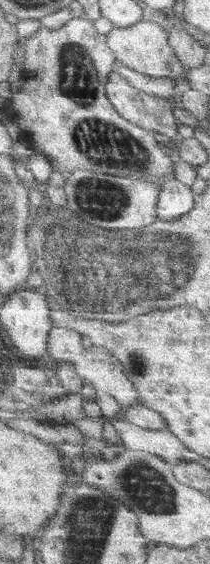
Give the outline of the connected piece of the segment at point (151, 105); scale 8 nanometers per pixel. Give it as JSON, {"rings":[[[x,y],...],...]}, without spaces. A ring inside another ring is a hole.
{"rings":[[[115,71],[109,77],[107,91],[116,111],[134,125],[157,132],[165,140],[183,139],[178,133],[180,124],[174,117],[174,103],[167,97],[139,90]]]}

